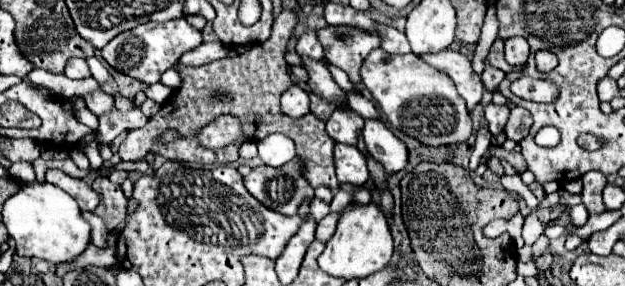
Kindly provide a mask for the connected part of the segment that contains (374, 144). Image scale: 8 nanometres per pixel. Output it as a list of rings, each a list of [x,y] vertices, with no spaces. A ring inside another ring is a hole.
[[[365,120],[363,142],[367,156],[375,158],[389,176],[401,172],[409,162],[409,150],[405,142],[401,142],[387,126],[379,120]]]

